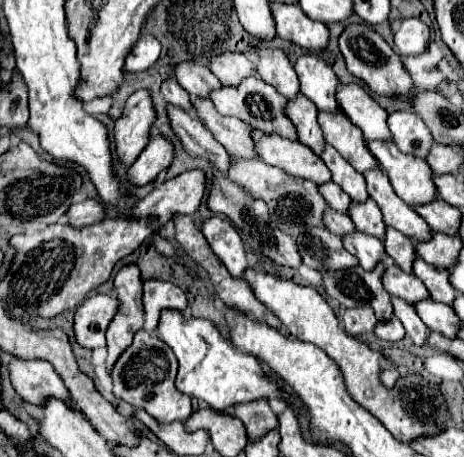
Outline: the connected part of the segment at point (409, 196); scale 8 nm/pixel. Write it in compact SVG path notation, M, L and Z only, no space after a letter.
M391 140L367 142L367 148L371 150L379 166L387 172L397 196L403 198L409 206L427 204L435 200L437 192L431 182L433 172L423 158L403 154Z

